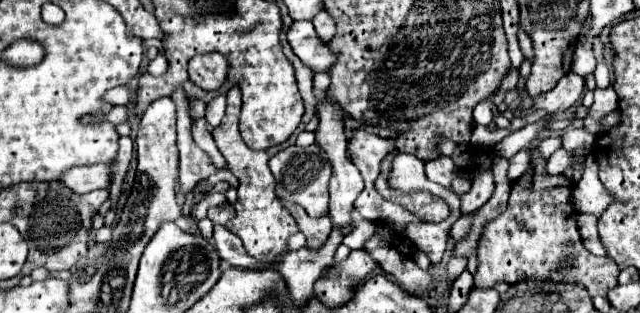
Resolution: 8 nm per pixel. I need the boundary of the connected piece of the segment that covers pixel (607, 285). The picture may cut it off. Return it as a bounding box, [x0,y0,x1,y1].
[475,153,619,297]

